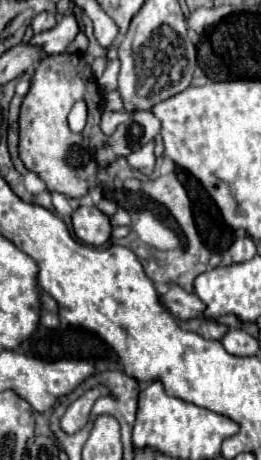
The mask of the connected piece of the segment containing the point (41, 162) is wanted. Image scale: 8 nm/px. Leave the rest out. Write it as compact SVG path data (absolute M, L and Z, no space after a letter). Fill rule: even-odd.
M53 54L35 68L31 88L23 98L19 114L19 158L27 170L35 172L47 184L49 192L81 198L95 184L95 150L107 140L99 130L101 110L101 90L79 54ZM77 100L85 100L89 108L89 124L79 134L71 132L67 126L67 114Z

